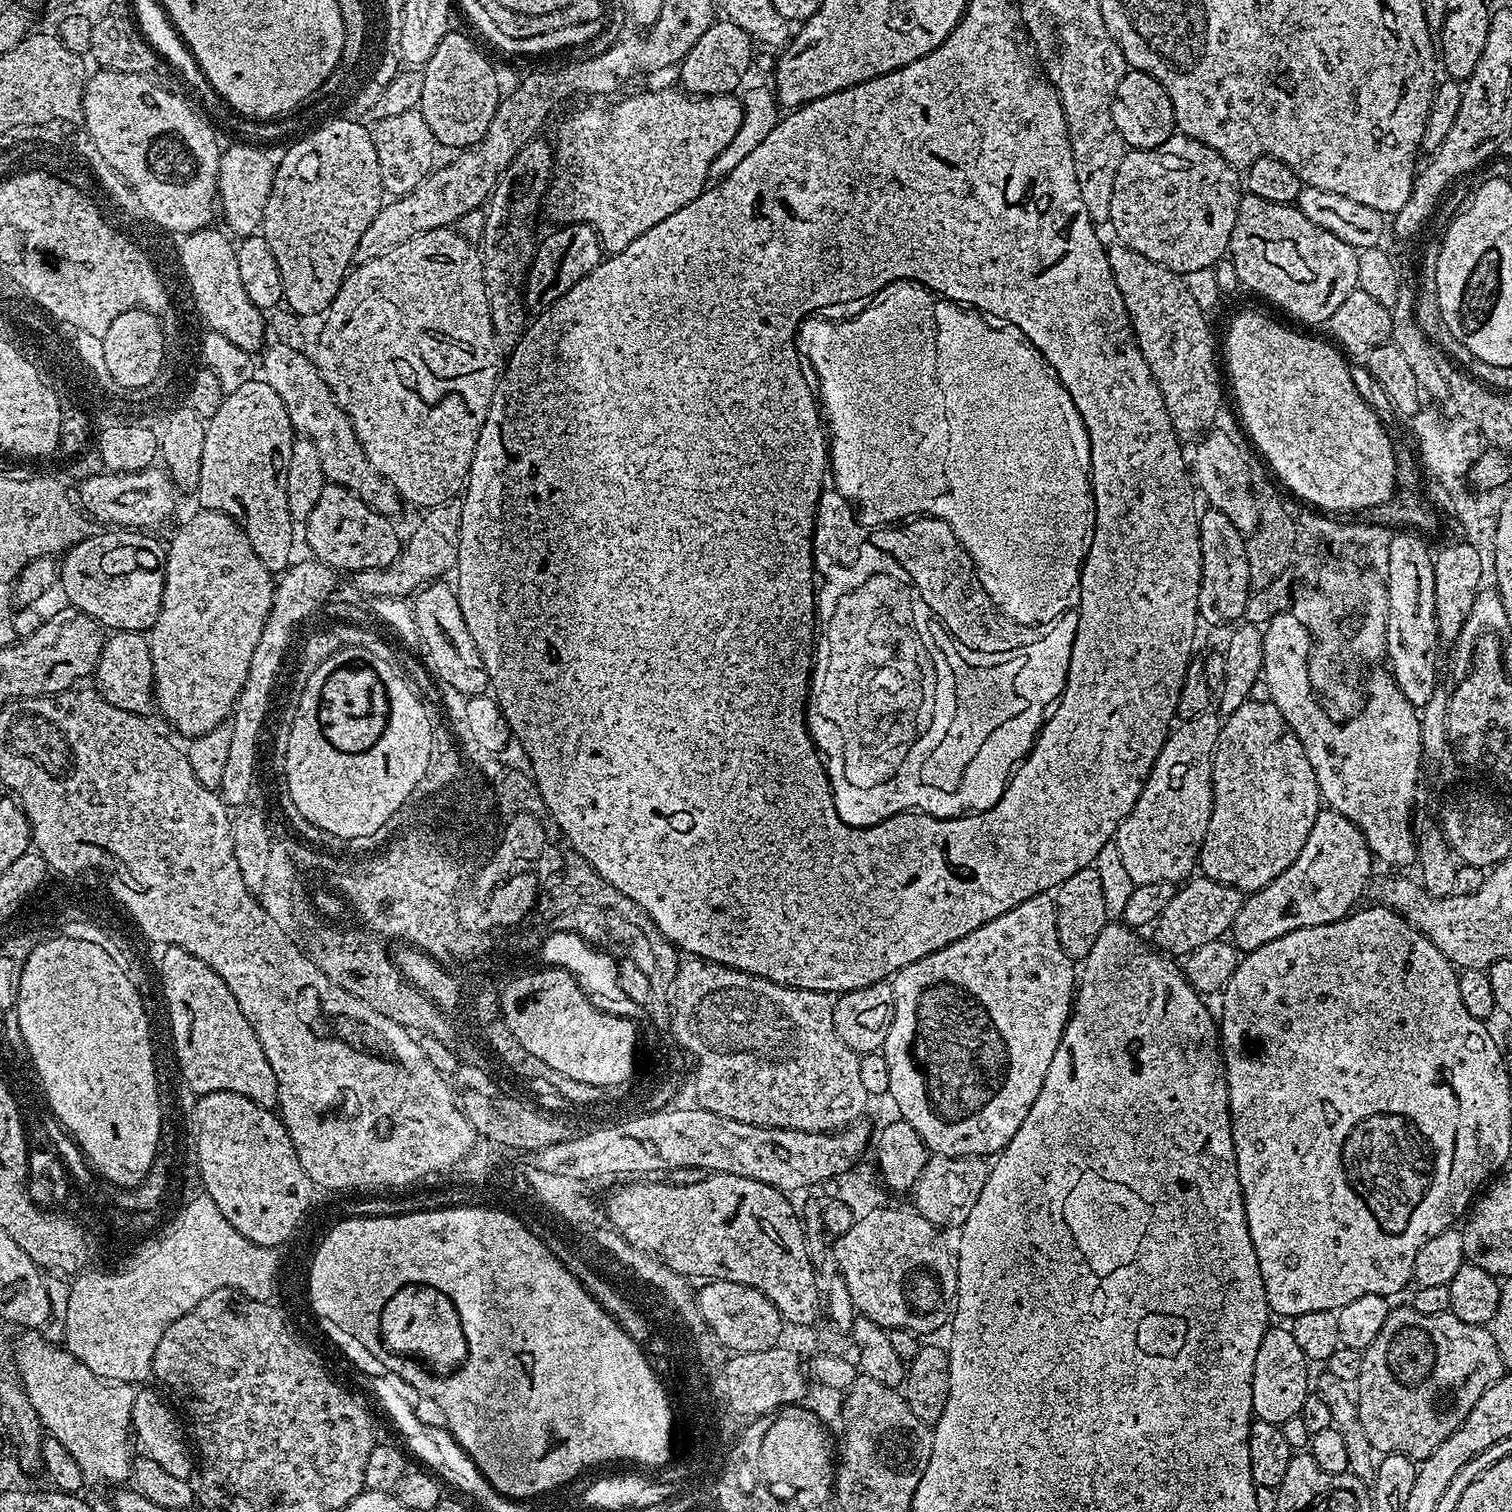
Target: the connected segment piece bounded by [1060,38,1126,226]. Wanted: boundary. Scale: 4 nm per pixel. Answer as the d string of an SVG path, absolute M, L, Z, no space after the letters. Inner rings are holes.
M1107 38L1102 46L1103 68L1096 84L1068 84L1068 100L1060 103L1064 108L1068 127L1068 145L1074 160L1074 178L1078 182L1078 194L1082 194L1082 206L1086 206L1086 214L1090 214L1093 224L1097 226L1109 223L1114 174L1118 172L1118 166L1122 166L1122 158L1126 151L1122 134L1116 132L1111 106L1114 90L1126 71L1124 55L1111 38Z

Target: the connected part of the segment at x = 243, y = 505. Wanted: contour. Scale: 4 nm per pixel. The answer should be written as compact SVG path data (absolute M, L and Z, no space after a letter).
M254 378L246 386L238 386L225 395L218 414L207 421L202 470L194 489L200 495L201 509L225 512L244 529L254 554L273 574L283 573L294 560L294 521L286 506L286 470L293 439L290 414L266 381Z

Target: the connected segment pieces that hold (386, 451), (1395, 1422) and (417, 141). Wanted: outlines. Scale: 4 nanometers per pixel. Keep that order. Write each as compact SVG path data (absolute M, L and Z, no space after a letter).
M449 226L423 232L386 250L386 254L378 254L378 258L357 263L345 276L334 302L323 317L324 325L320 328L320 337L316 340L316 356L314 355L318 374L352 423L354 434L372 469L380 475L385 484L390 485L399 494L405 505L417 504L420 510L437 508L439 504L455 501L461 495L474 458L480 427L486 422L496 382L502 371L502 352L496 347L496 336L492 332L492 311L486 298L480 249L475 243L468 241L471 239L467 235L459 231L456 233L456 230L455 227Z
M1404 1306L1404 1308L1393 1307L1389 1311L1386 1322L1382 1322L1382 1330L1378 1334L1378 1338L1374 1338L1372 1345L1363 1349L1363 1354L1362 1374L1358 1381L1360 1396L1358 1392L1355 1402L1358 1418L1362 1422L1362 1430L1366 1430L1366 1438L1370 1438L1370 1446L1374 1446L1381 1454L1397 1452L1417 1462L1423 1462L1436 1447L1442 1442L1446 1442L1446 1438L1450 1438L1450 1434L1463 1424L1465 1418L1470 1414L1470 1410L1474 1410L1478 1398L1482 1398L1484 1391L1496 1380L1499 1380L1506 1371L1502 1358L1498 1354L1498 1346L1492 1337L1491 1327L1462 1322L1449 1311L1442 1314L1418 1314L1418 1310L1414 1310L1411 1306Z
M412 108L405 113L375 121L370 131L374 154L378 154L378 174L382 174L385 193L392 198L410 194L427 178L437 163L438 145L430 126L426 126L426 118L416 108Z

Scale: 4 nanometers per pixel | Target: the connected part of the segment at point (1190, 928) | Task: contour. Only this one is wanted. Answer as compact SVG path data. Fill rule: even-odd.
M1203 874L1197 875L1183 886L1177 887L1170 906L1162 910L1160 919L1154 925L1157 940L1155 943L1168 954L1177 954L1176 952L1190 954L1198 946L1203 946L1205 942L1221 939L1231 929L1234 918L1245 899L1245 893L1234 886L1214 882Z

